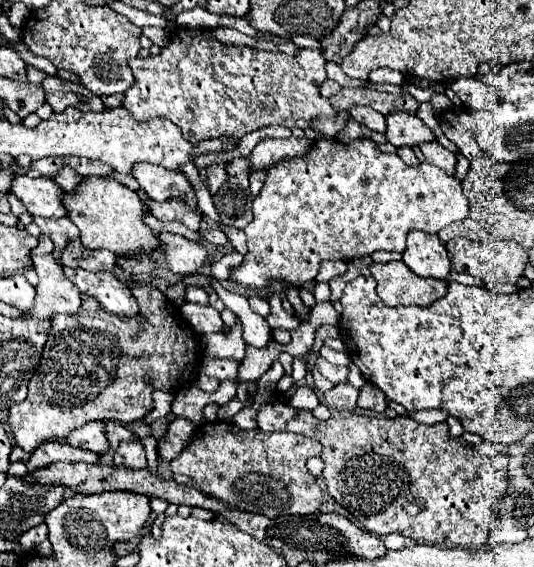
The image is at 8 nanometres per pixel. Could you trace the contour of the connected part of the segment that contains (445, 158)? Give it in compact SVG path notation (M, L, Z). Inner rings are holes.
M439 142L421 144L419 148L421 148L421 152L425 154L425 158L427 158L427 162L429 162L429 164L439 166L447 176L453 176L453 174L455 174L457 158L455 158L455 154L453 154L453 152L449 152L447 148L443 148Z

